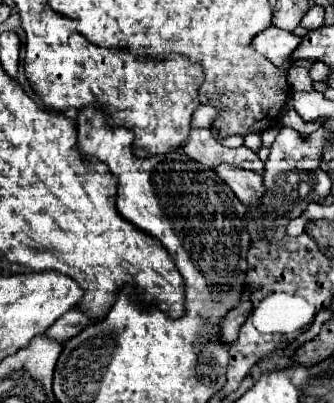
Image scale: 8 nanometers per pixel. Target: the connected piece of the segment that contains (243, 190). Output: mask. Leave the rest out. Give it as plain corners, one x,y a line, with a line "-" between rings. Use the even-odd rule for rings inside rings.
220,163
218,167
214,167
214,171
234,191
234,195
242,203
256,203
256,199
260,199
260,191
264,191
260,173
246,171
246,169
234,169
228,163

